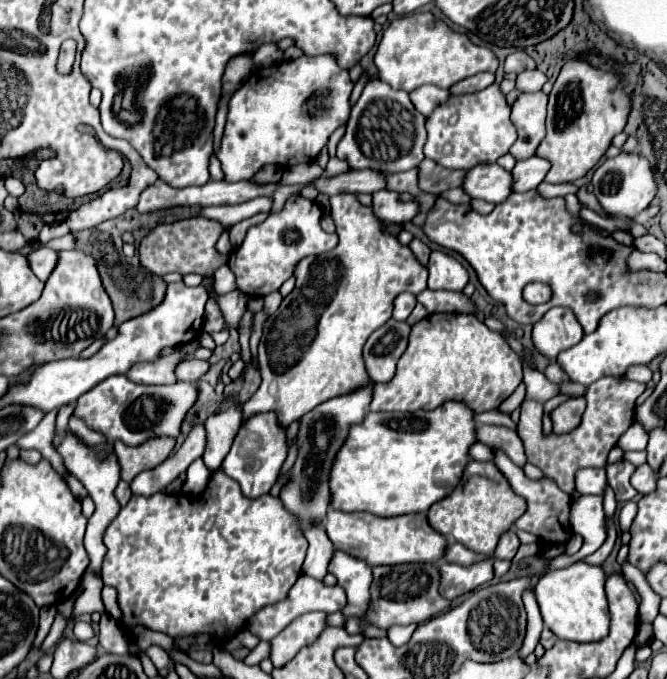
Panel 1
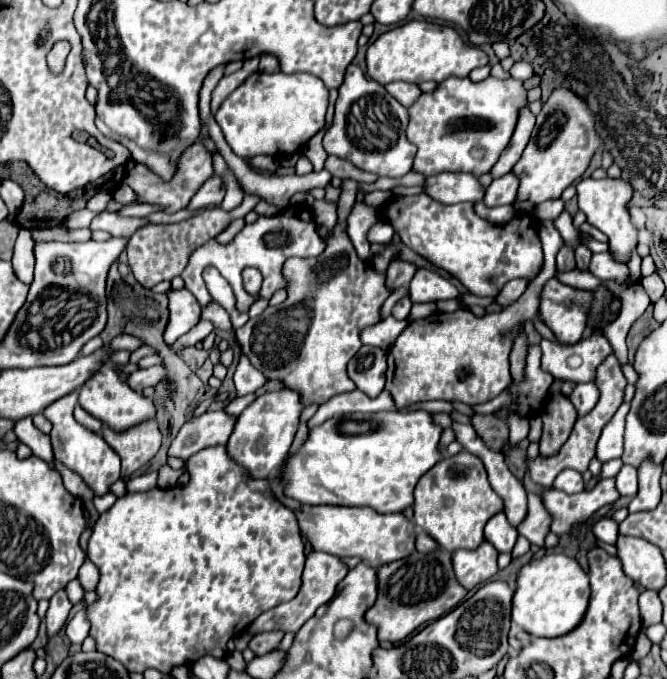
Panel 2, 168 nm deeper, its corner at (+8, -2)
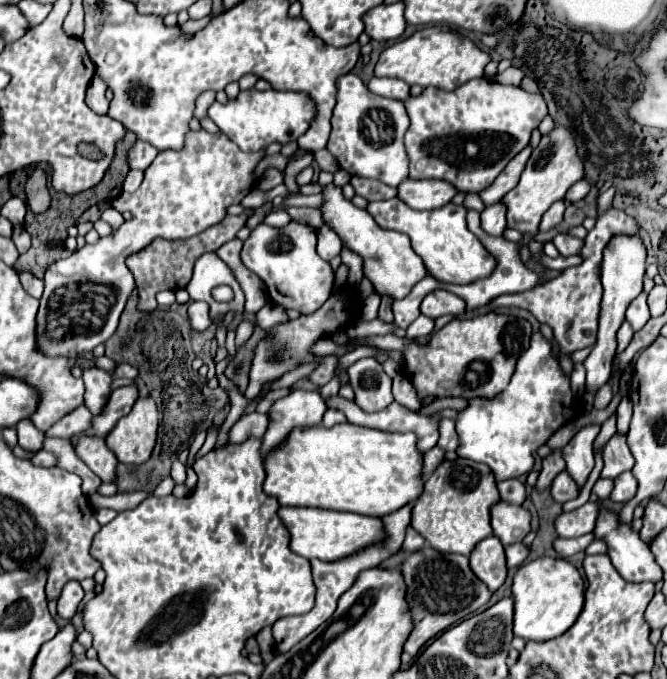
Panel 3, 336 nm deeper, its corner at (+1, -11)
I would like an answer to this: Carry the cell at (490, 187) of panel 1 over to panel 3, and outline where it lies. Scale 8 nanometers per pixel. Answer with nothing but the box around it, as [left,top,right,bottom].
[398,177,456,209]

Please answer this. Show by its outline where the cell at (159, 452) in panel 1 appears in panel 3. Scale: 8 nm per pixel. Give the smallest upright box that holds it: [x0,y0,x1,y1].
[106,397,158,465]

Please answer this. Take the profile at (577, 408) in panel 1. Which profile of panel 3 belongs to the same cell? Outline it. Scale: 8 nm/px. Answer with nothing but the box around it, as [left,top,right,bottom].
[536,449,566,491]

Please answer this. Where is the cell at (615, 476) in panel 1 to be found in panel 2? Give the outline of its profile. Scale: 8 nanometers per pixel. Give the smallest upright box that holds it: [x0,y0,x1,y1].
[541,478,621,536]

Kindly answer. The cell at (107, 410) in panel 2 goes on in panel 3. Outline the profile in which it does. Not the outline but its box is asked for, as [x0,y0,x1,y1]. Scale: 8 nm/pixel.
[82,367,112,415]

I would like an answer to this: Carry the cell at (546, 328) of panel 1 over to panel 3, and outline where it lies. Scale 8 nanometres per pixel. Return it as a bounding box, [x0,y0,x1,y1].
[457,189,640,365]

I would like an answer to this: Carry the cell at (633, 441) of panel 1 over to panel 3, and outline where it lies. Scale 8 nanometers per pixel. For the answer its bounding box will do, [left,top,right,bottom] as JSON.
[600,435,634,479]

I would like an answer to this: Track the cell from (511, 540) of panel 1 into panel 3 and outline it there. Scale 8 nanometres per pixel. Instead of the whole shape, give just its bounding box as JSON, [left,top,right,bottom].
[490,501,532,543]

